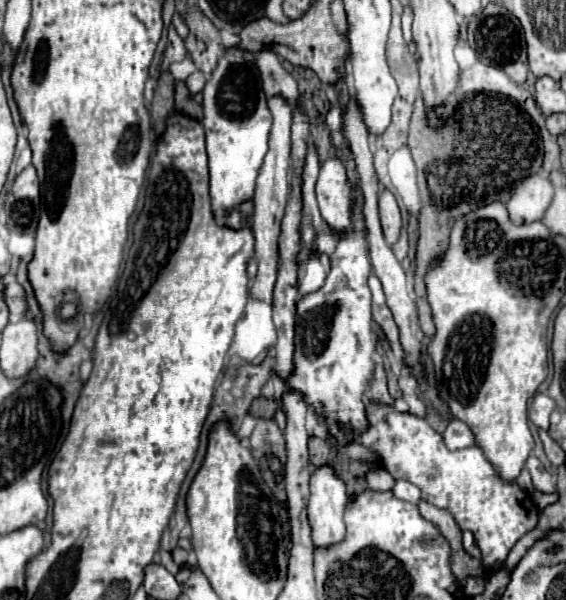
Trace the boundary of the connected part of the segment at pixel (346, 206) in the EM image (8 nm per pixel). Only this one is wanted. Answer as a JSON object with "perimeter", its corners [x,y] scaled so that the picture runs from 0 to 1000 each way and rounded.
{"perimeter":[[[587,262],[569,272],[558,328],[565,355],[583,378],[590,378],[594,385],[622,378],[625,325],[608,282],[608,268],[601,262]]]}

